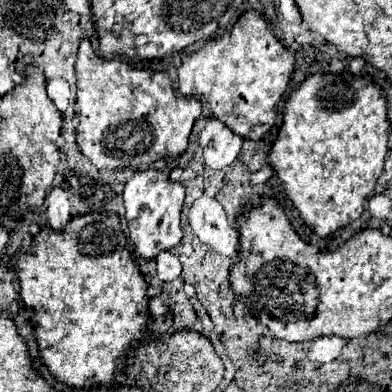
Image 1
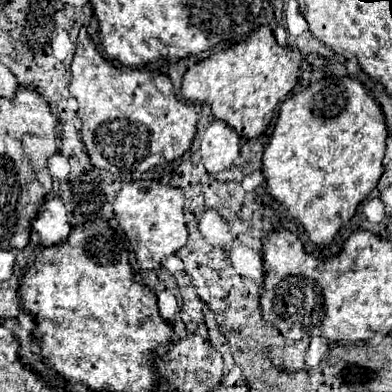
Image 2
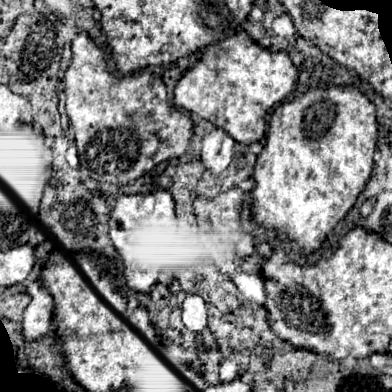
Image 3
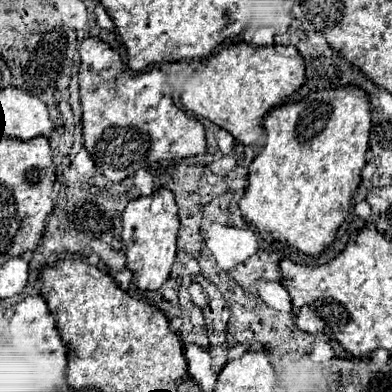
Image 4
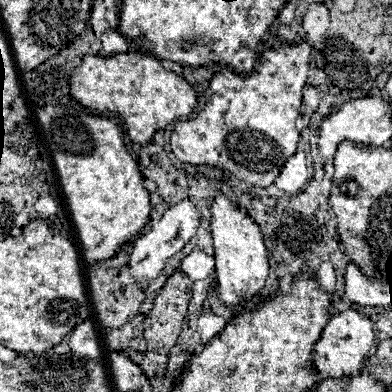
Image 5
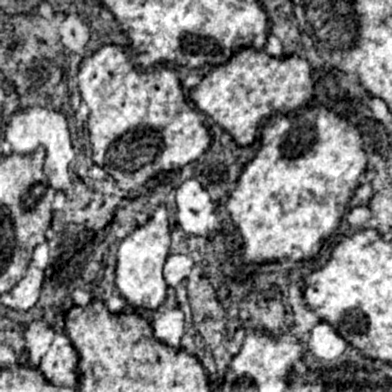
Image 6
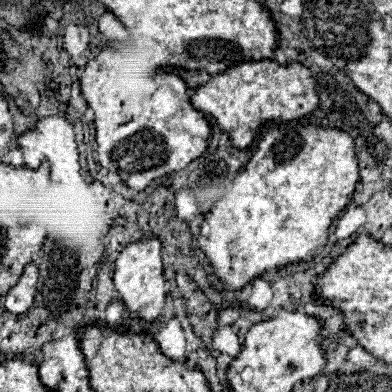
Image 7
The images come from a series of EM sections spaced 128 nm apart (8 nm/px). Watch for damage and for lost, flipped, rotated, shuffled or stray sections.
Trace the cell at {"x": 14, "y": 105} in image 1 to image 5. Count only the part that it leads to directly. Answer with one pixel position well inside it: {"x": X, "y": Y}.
{"x": 387, "y": 231}

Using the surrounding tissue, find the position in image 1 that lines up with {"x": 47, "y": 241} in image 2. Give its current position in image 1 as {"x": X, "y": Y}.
{"x": 49, "y": 238}

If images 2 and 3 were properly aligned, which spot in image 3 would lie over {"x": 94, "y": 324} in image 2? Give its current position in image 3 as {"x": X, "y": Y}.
{"x": 102, "y": 319}

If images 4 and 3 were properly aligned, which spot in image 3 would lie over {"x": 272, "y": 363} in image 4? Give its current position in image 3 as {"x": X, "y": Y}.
{"x": 265, "y": 376}

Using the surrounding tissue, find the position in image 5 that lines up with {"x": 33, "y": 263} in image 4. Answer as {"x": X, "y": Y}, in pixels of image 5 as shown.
{"x": 349, "y": 268}

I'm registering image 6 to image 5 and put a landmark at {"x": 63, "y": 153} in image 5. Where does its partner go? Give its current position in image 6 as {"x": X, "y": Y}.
{"x": 314, "y": 148}

